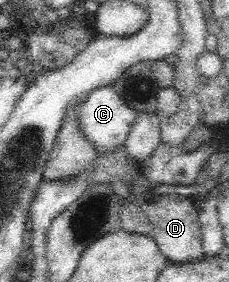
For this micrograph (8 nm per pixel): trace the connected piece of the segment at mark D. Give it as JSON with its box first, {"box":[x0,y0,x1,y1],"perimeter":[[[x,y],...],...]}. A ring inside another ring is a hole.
{"box":[140,196,205,263],"perimeter":[[[178,196],[171,204],[169,200],[158,197],[140,198],[141,211],[152,225],[150,236],[157,242],[160,252],[173,263],[202,260],[205,250],[201,239],[201,228],[198,221],[199,209],[195,207],[196,197]]]}

